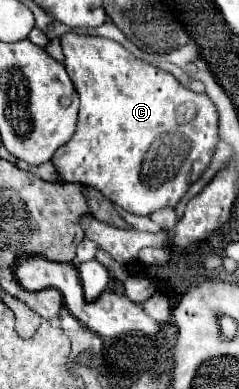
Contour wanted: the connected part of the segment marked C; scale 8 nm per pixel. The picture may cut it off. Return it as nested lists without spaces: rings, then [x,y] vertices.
[[[74,31],[64,33],[62,37],[62,49],[64,49],[64,65],[66,71],[70,75],[70,79],[74,81],[78,95],[80,95],[80,115],[78,115],[78,129],[76,135],[68,141],[68,147],[60,147],[60,151],[56,151],[52,163],[56,165],[58,173],[62,175],[62,179],[66,183],[80,183],[86,187],[92,187],[96,191],[100,191],[106,199],[110,199],[114,205],[120,205],[124,211],[134,213],[134,215],[150,215],[162,207],[176,207],[176,203],[180,201],[180,197],[184,195],[184,181],[196,181],[200,177],[200,171],[204,171],[204,167],[208,167],[212,153],[216,149],[218,143],[218,113],[214,103],[210,101],[210,97],[206,93],[194,93],[190,89],[186,89],[172,73],[152,67],[148,63],[144,63],[142,59],[136,59],[130,51],[126,51],[120,43],[112,41],[112,39],[104,39],[104,37],[90,37],[90,35],[78,35]]]

